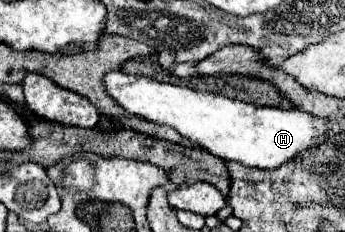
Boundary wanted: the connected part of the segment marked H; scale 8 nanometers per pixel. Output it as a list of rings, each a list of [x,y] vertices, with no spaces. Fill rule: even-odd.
[[[122,71],[106,73],[102,83],[106,93],[126,113],[150,123],[168,125],[210,155],[224,161],[238,161],[254,169],[278,169],[302,153],[316,149],[322,143],[320,137],[328,133],[328,121],[324,117],[298,109],[284,111],[274,107],[256,107],[224,95],[192,91],[190,87],[158,83],[154,79],[126,75]]]

